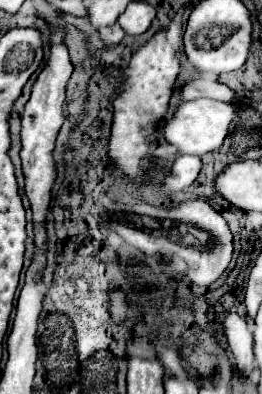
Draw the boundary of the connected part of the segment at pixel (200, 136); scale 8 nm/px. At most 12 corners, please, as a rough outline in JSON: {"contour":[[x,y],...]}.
{"contour":[[180,103],[162,133],[180,153],[204,155],[228,135],[234,105]]}

